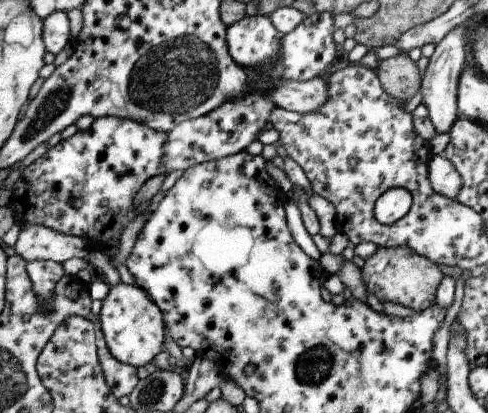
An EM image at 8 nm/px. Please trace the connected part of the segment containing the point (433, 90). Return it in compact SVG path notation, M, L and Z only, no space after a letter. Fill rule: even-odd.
M469 20L461 26L457 26L457 30L449 32L439 44L436 44L434 53L429 58L425 74L421 77L422 103L427 105L431 124L437 134L445 134L445 132L450 134L451 127L459 118L457 112L459 78L461 78L465 67L465 60L470 60L467 54L468 49L465 48L467 46L467 28L469 28Z

